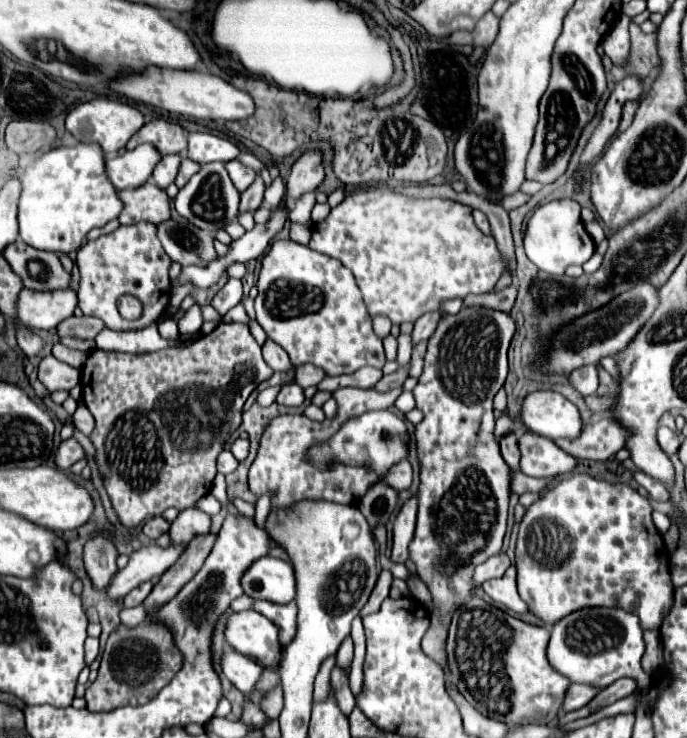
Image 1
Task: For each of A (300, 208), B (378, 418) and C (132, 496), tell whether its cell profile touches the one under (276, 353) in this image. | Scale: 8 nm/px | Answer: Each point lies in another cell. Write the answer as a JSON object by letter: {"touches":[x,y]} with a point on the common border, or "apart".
{"A":"apart","B":"apart","C":{"touches":[265,360]}}

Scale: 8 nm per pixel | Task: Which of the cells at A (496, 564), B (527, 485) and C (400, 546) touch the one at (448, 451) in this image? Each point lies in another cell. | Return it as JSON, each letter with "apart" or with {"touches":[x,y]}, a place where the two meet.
{"A":{"touches":[480,564]},"B":{"touches":[511,482]},"C":{"touches":[414,528]}}

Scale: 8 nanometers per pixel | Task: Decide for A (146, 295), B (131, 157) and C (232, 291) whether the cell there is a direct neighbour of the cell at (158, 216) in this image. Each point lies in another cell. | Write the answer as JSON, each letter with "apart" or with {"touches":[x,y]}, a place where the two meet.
{"A":{"touches":[140,222]},"B":{"touches":[134,188]},"C":"apart"}

